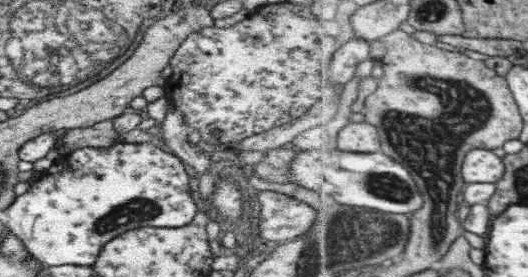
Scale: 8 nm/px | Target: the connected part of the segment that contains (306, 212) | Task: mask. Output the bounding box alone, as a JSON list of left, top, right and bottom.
[256,191,318,246]

